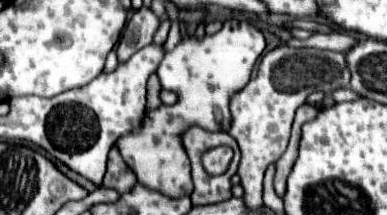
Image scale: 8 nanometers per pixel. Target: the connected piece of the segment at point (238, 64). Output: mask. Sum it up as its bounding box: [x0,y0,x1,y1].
[115,19,265,199]

